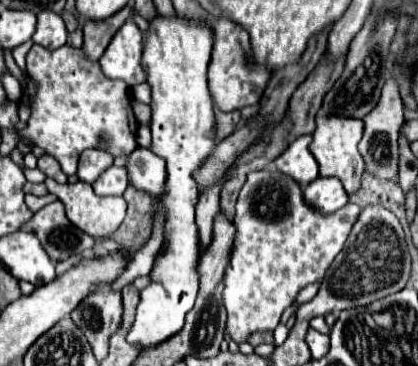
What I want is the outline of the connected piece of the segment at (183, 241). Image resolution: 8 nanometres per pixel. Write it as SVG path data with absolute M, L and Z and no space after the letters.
M157 16L149 24L149 34L145 38L145 48L143 48L143 66L147 70L147 82L151 86L151 132L153 132L153 142L151 142L151 152L157 156L165 158L167 162L167 182L165 182L165 192L159 196L161 212L163 212L163 244L159 252L155 254L155 264L149 274L151 282L147 288L139 292L141 300L137 304L137 314L135 322L127 334L127 342L139 346L141 350L153 348L171 336L175 336L185 322L187 312L193 308L197 288L199 288L199 272L197 272L197 262L201 256L201 240L199 240L199 228L195 224L195 206L199 200L199 190L197 190L197 180L193 174L207 162L211 156L211 150L215 150L217 142L213 140L213 128L215 128L215 112L213 112L213 102L207 90L207 64L211 58L211 46L213 46L213 36L211 30L205 28L205 24L189 24L187 20L181 18L163 18Z

